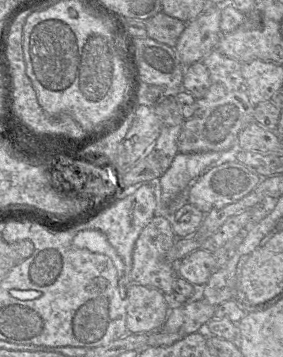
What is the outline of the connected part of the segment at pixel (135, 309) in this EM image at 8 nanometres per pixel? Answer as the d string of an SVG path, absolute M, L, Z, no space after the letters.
M132 283L127 290L128 333L149 334L165 323L169 314L168 296L157 288Z

